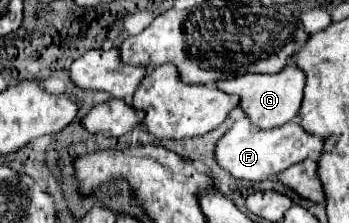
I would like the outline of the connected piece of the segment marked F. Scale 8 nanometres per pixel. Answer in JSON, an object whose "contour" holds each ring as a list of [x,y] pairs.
{"contour":[[[242,118],[232,124],[232,128],[216,142],[216,162],[220,168],[224,168],[230,176],[238,180],[258,182],[276,176],[284,168],[290,168],[292,164],[306,160],[306,158],[318,158],[322,152],[324,140],[318,136],[312,136],[302,130],[300,124],[288,122],[270,130],[256,130],[248,118]]]}

